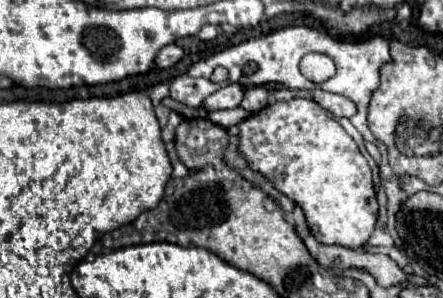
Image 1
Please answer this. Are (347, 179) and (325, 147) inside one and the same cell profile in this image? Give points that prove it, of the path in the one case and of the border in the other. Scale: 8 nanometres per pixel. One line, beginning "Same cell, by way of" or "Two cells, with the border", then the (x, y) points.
Same cell, by way of (336, 163)

